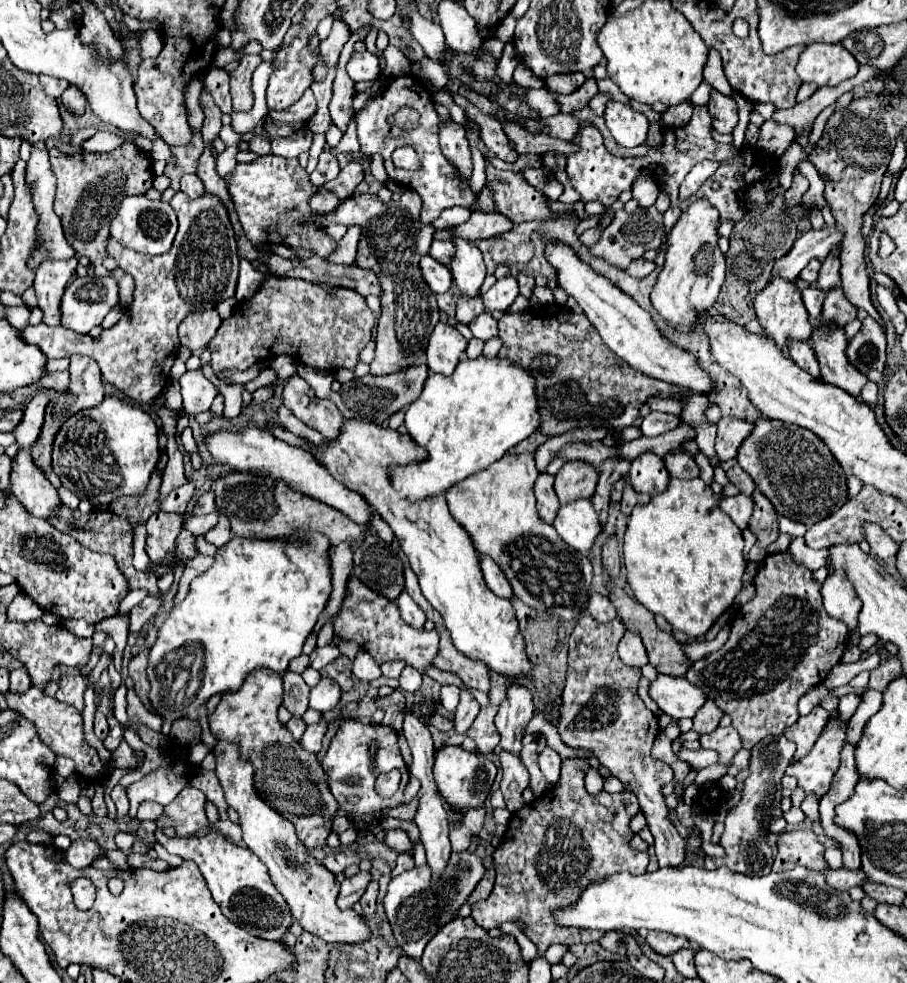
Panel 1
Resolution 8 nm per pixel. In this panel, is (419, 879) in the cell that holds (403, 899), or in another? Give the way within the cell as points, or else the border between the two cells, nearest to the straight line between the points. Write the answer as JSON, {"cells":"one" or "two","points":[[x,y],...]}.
{"cells":"one","points":[[403,897]]}

